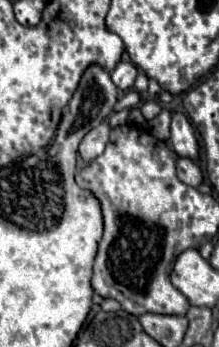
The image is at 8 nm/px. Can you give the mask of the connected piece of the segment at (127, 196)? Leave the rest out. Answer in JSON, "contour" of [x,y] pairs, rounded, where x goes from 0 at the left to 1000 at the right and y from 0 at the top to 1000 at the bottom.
{"contour":[[[562,357],[516,369],[479,438],[342,507],[370,542],[406,542],[461,576],[479,628],[479,674],[452,697],[452,726],[425,767],[425,836],[470,859],[553,870],[553,882],[580,899],[607,899],[607,911],[644,911],[671,899],[836,911],[863,893],[854,859],[772,807],[790,749],[836,726],[845,697],[826,634],[826,588],[845,588],[845,530],[808,513],[799,490],[808,444],[744,403],[717,403],[662,369]]]}

